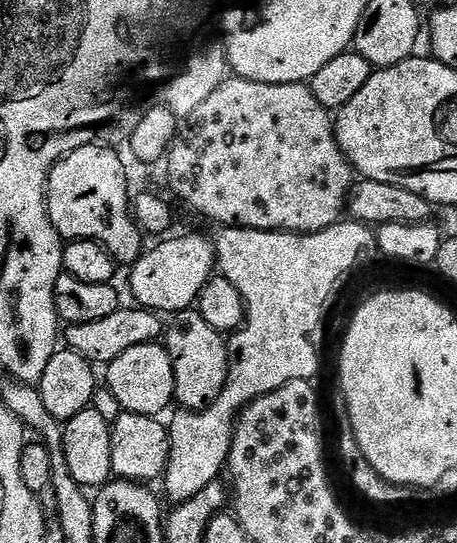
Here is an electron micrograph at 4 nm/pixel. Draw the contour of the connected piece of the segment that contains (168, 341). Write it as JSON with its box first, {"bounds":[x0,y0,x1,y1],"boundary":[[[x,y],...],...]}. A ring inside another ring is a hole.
{"bounds":[163,312,229,410],"boundary":[[[179,312],[168,321],[163,332],[163,343],[169,352],[175,374],[176,403],[185,410],[200,410],[211,406],[225,389],[229,373],[229,346],[226,337],[211,326],[200,312]]]}

